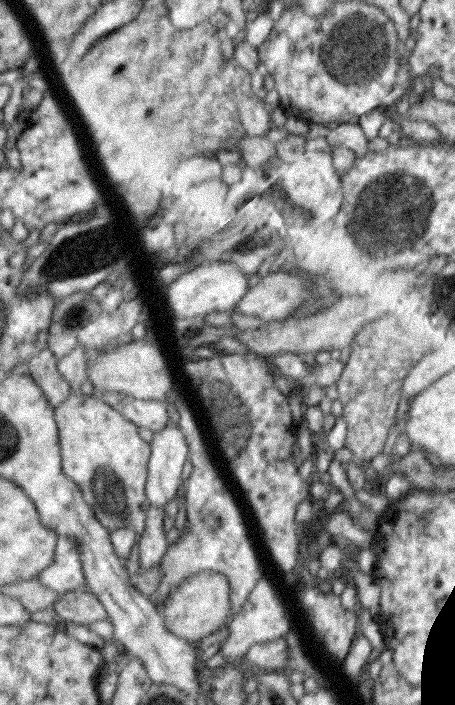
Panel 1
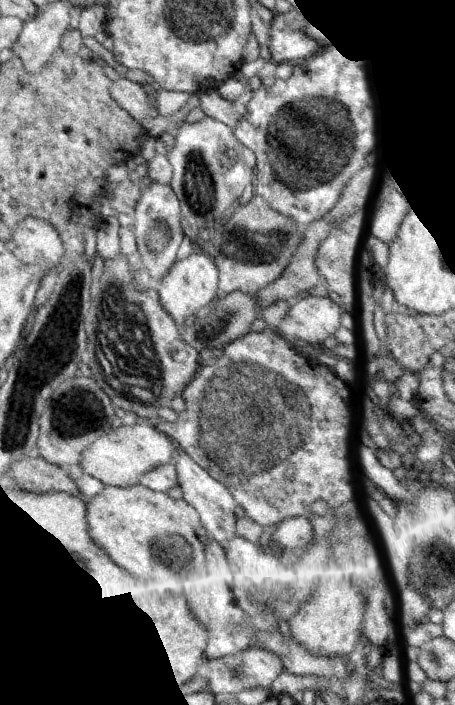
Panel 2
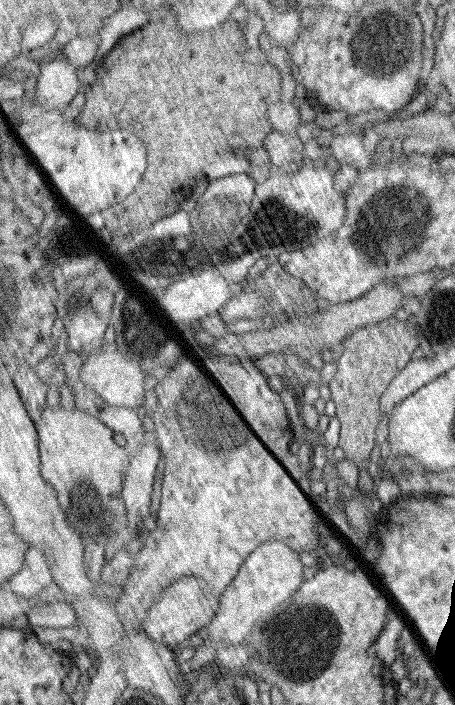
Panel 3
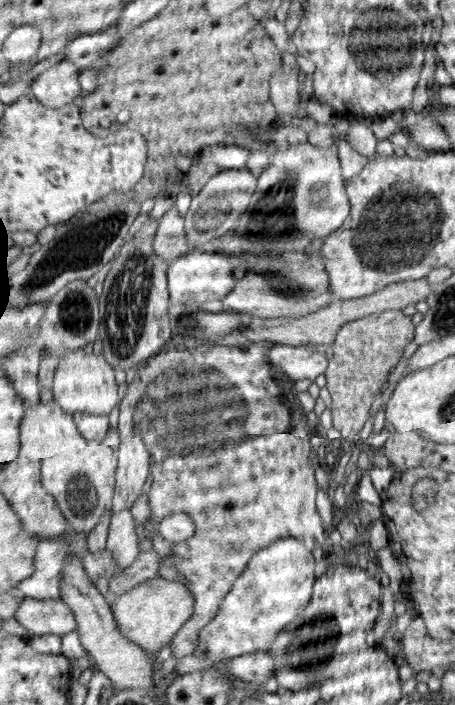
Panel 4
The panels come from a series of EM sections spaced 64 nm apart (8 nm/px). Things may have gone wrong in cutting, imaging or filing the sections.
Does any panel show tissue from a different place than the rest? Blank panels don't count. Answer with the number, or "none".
none

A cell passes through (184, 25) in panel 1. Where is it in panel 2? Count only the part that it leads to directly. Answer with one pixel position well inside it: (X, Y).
(40, 40)

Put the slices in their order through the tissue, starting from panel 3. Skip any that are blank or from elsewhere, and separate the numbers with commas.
3, 1, 4, 2

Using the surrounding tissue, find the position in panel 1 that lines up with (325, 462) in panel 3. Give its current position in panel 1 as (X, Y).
(329, 464)

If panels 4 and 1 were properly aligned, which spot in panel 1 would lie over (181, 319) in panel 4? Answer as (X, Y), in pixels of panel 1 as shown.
(195, 329)

